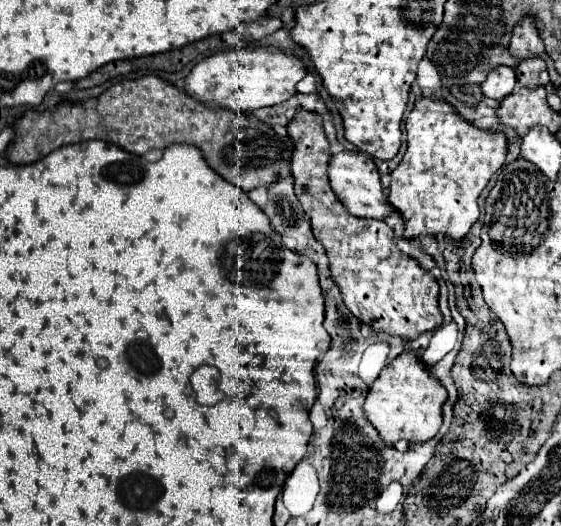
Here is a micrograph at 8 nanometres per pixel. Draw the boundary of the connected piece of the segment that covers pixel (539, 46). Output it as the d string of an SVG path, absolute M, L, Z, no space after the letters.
M523 16L520 22L513 28L513 39L511 39L511 53L517 59L533 57L545 53L545 43L539 37L534 28L534 19L531 16Z

